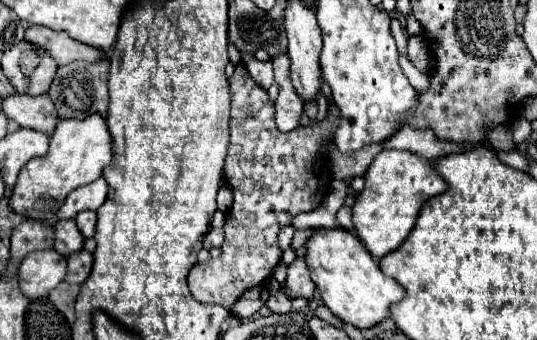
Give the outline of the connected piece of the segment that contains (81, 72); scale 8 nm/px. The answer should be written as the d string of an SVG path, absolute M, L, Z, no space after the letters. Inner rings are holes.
M105 59L93 65L85 61L73 61L71 65L59 67L57 77L49 89L49 97L55 103L57 115L61 119L85 119L95 113L107 117L107 105L109 105L107 79L109 79L109 61Z

